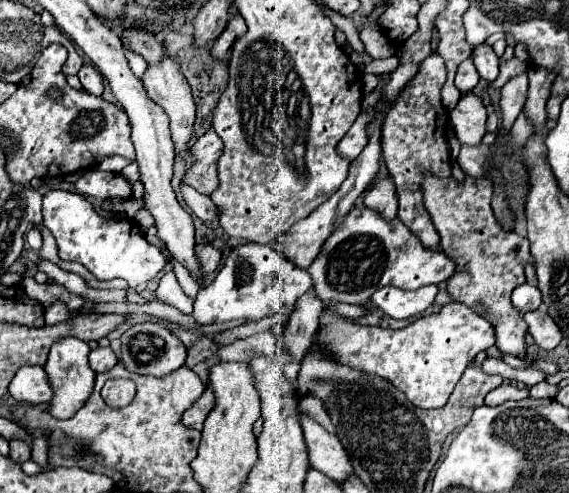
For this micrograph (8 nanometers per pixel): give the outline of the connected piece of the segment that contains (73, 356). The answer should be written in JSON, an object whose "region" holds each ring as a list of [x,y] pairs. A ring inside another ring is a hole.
{"region":[[[73,337],[61,339],[51,347],[49,359],[43,365],[43,369],[47,373],[47,379],[49,379],[49,385],[51,385],[51,391],[53,391],[53,397],[47,403],[47,413],[51,417],[69,419],[91,397],[93,383],[95,383],[95,373],[91,371],[89,363],[87,363],[87,355],[89,355],[89,345],[79,341],[79,339],[73,339]]]}

